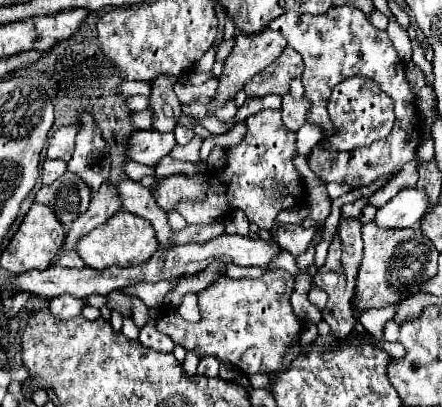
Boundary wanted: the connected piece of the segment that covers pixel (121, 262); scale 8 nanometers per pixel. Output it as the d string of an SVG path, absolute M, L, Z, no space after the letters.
M128 211L114 213L106 223L98 225L94 231L90 231L78 243L78 255L84 259L86 265L90 265L94 269L106 269L112 265L118 265L118 267L140 265L140 263L148 261L156 249L158 249L158 241L156 241L156 233L154 233L150 221L146 221L138 215L132 215Z

